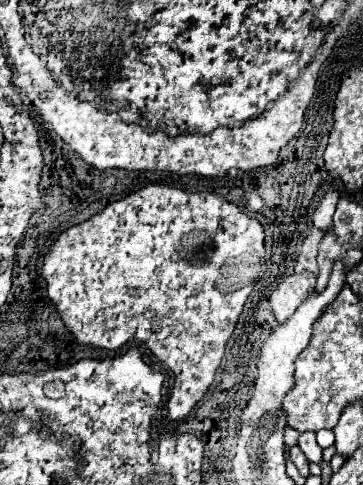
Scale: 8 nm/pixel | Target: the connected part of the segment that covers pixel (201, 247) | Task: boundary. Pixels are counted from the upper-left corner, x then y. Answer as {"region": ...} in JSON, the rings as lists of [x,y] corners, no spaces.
{"region":[[[149,184],[149,186],[145,186],[145,188],[137,190],[137,192],[127,194],[125,198],[121,198],[121,200],[117,200],[117,202],[109,202],[101,212],[97,212],[97,214],[91,216],[89,220],[85,220],[85,222],[81,222],[81,224],[77,224],[77,226],[71,226],[71,228],[65,230],[65,232],[61,232],[61,234],[57,236],[57,240],[51,244],[49,252],[45,254],[45,262],[43,262],[43,278],[45,278],[45,282],[47,282],[47,294],[49,294],[51,304],[57,308],[59,318],[63,320],[65,328],[73,334],[73,340],[75,340],[77,344],[81,344],[81,346],[105,348],[105,350],[119,350],[123,344],[129,344],[129,342],[145,344],[145,346],[147,346],[147,348],[149,348],[161,362],[165,362],[165,364],[171,368],[171,372],[175,374],[175,384],[173,384],[173,390],[171,390],[171,396],[169,396],[169,402],[167,402],[167,408],[169,408],[167,418],[169,418],[169,420],[181,420],[181,418],[185,418],[185,416],[191,412],[191,408],[205,396],[207,388],[213,384],[215,372],[217,372],[217,368],[219,368],[219,364],[221,364],[221,360],[223,360],[225,344],[227,344],[227,340],[231,338],[231,334],[233,334],[233,330],[235,330],[235,324],[237,324],[237,320],[239,320],[239,316],[241,316],[241,312],[243,312],[243,306],[245,306],[245,302],[247,302],[247,298],[249,298],[249,294],[251,294],[251,290],[253,290],[253,286],[255,286],[255,280],[259,280],[259,276],[265,274],[265,270],[267,270],[267,264],[264,264],[263,260],[265,260],[265,232],[263,232],[263,224],[261,224],[259,220],[249,218],[249,216],[243,214],[235,204],[231,204],[231,202],[227,202],[227,200],[223,200],[223,198],[219,198],[219,196],[215,196],[215,194],[211,194],[211,192],[183,192],[183,190],[173,188],[173,186],[167,186],[167,184]]]}

